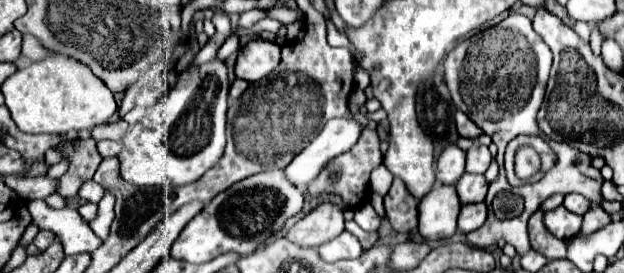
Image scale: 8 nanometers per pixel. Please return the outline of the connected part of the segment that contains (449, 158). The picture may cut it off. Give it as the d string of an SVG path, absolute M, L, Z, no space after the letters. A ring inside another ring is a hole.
M451 144L449 148L445 148L437 160L437 180L443 184L455 184L465 172L465 152Z

